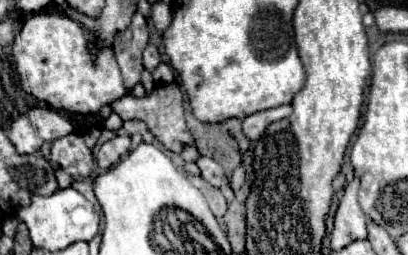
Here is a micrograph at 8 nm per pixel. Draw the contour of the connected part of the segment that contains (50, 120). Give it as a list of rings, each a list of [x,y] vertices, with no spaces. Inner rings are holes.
[[[30,108],[28,118],[34,124],[34,128],[38,130],[40,138],[46,142],[74,132],[72,124],[52,108]]]

